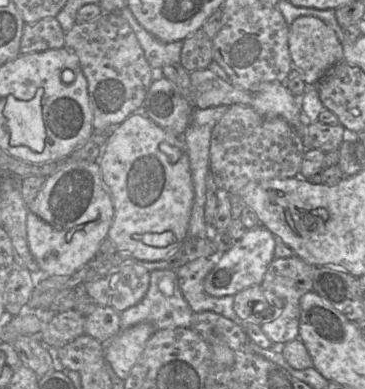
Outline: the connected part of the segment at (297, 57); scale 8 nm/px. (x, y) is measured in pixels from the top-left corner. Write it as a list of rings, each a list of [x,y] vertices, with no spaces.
[[[316,17],[295,19],[289,26],[288,44],[293,66],[302,73],[309,87],[316,86],[330,68],[343,61],[343,47],[335,32]]]

